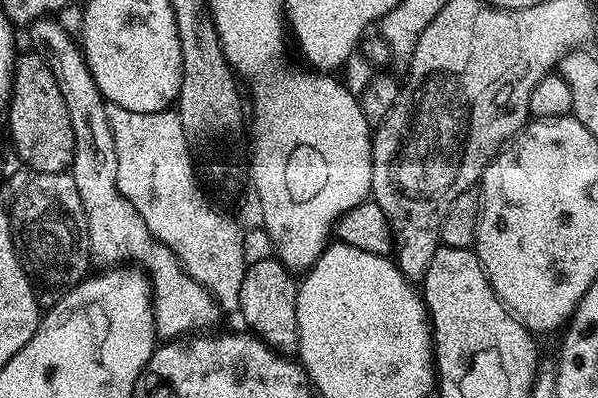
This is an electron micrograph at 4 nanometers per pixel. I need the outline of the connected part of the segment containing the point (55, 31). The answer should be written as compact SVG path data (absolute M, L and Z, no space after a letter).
M50 16L31 22L28 33L34 45L31 47L42 55L56 76L60 96L64 96L64 108L68 108L68 120L72 120L74 160L68 167L68 173L76 180L76 192L80 192L80 200L86 209L91 255L97 261L99 258L106 262L102 264L131 260L145 270L154 295L154 329L163 339L173 340L209 327L206 325L216 321L220 315L218 303L186 274L186 269L164 243L150 236L150 229L142 217L116 188L116 140L112 128L108 128L107 101L100 88L96 88L96 80L86 64L83 51L71 33Z

